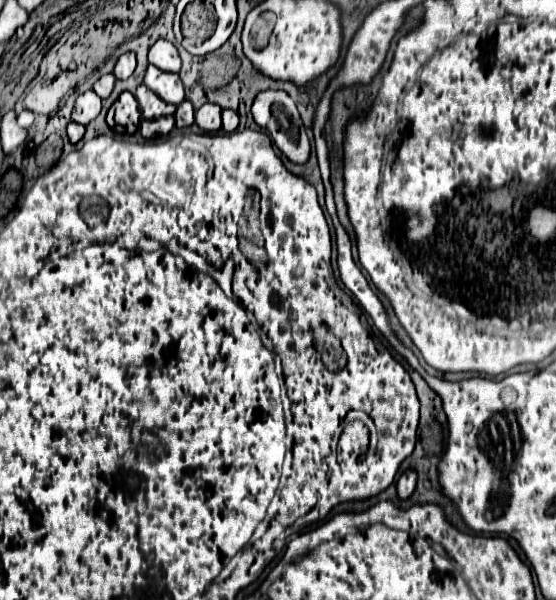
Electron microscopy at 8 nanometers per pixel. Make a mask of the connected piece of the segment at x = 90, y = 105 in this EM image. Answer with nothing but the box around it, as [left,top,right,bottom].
[72,91,100,125]

